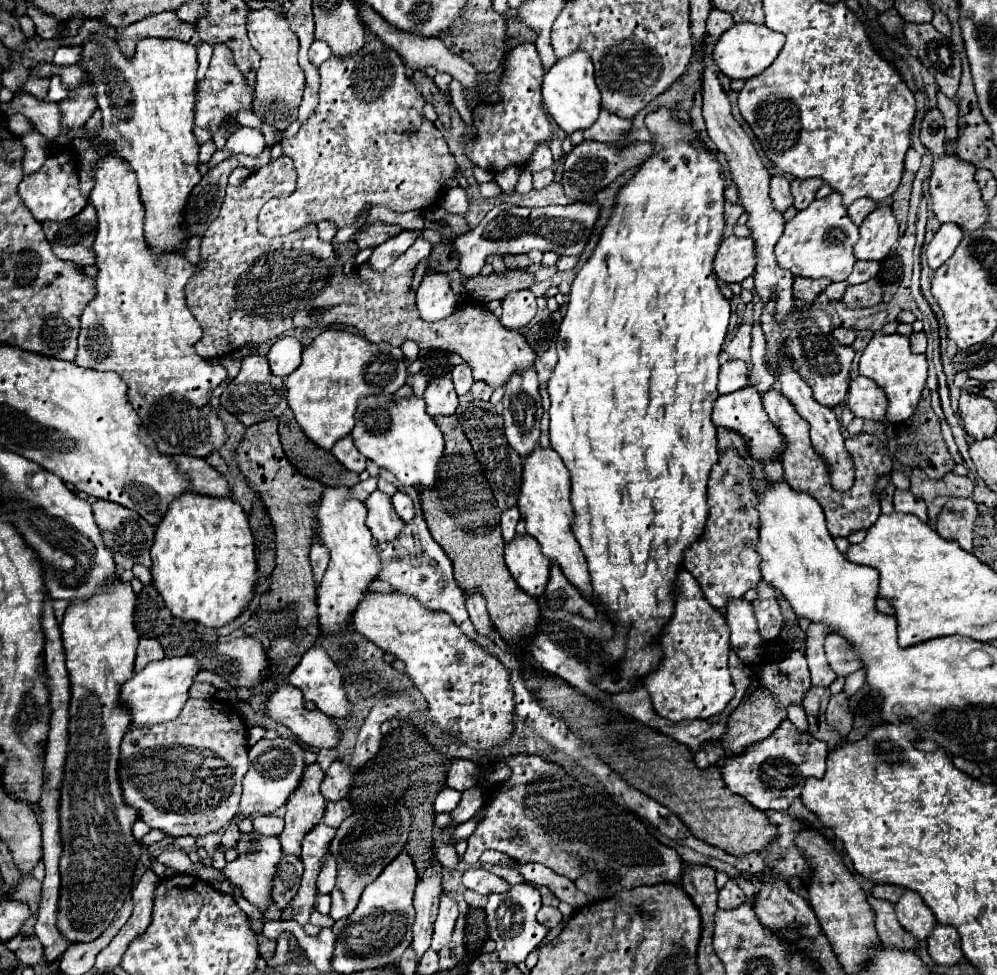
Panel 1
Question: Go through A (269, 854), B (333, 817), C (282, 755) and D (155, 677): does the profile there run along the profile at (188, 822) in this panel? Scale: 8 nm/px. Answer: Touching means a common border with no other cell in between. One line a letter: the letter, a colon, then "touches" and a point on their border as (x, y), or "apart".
A: apart
B: apart
C: touches (241, 783)
D: touches (164, 722)

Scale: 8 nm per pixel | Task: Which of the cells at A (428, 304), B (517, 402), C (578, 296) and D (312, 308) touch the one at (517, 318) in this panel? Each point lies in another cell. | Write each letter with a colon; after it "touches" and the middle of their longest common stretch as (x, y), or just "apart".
A: apart
B: apart
C: apart
D: touches (505, 327)

